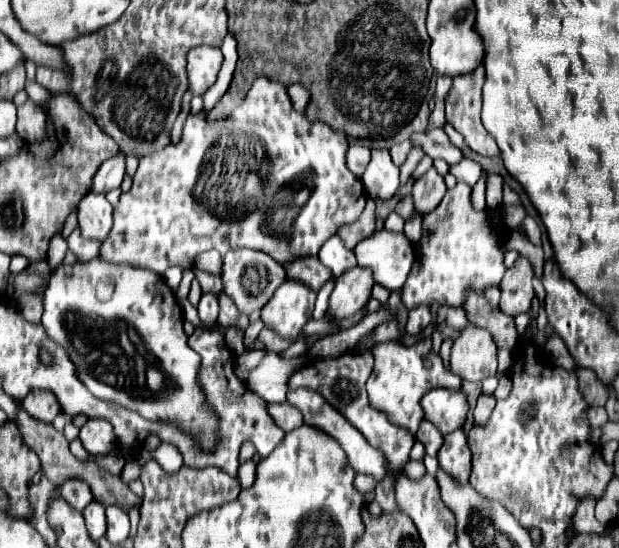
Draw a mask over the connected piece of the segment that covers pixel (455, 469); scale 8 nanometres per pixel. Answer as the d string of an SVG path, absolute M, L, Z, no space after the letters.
M461 429L445 435L445 443L439 449L439 465L441 469L455 481L461 485L469 483L469 475L471 475L471 449L467 445L467 433Z

